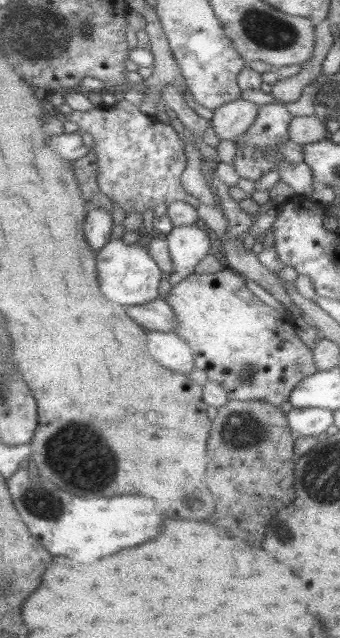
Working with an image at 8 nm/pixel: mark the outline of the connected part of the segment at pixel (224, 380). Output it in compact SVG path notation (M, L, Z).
M225 267L221 271L216 271L215 273L189 274L186 278L183 278L181 281L178 281L175 285L170 287L170 292L164 296L164 300L171 308L174 315L172 332L191 348L191 353L194 357L194 369L205 370L207 373L206 379L220 385L227 391L226 396L228 400L255 401L257 399L268 403L269 405L278 407L283 401L286 401L289 392L298 381L301 381L304 377L316 372L311 350L307 348L301 340L299 340L299 337L295 332L293 332L294 317L292 314L287 309L282 309L281 311L271 309L260 299L257 299L257 297L247 289L245 277L231 268Z

